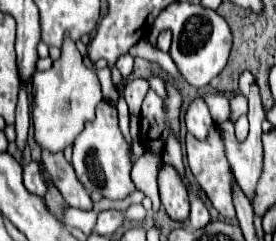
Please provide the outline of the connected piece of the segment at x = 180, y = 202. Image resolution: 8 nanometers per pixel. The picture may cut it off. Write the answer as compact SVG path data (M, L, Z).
M165 165L157 177L159 191L161 191L161 203L167 211L167 215L173 221L187 221L189 217L189 199L187 199L187 187L177 175L177 171L169 165Z

